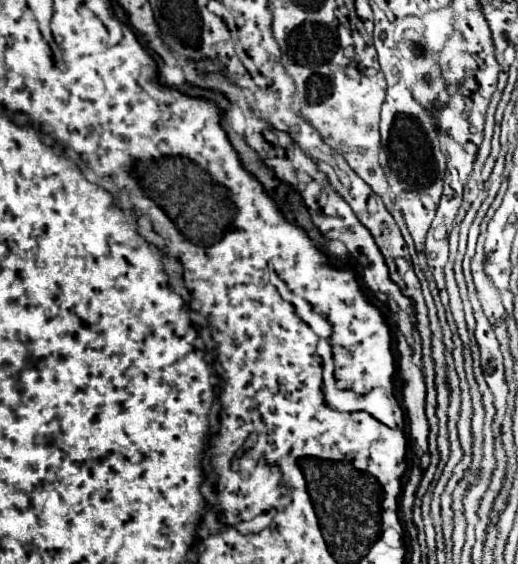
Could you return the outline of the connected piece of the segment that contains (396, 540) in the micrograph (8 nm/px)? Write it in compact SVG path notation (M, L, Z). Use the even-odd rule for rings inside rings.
M385 528L384 531L382 531L382 540L390 546L403 546L401 531L395 530L393 528Z

